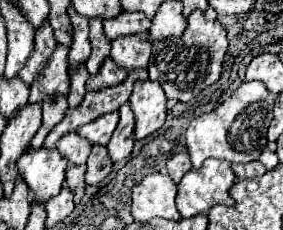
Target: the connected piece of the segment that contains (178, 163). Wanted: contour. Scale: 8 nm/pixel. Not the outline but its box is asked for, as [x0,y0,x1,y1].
[166,151,192,183]

